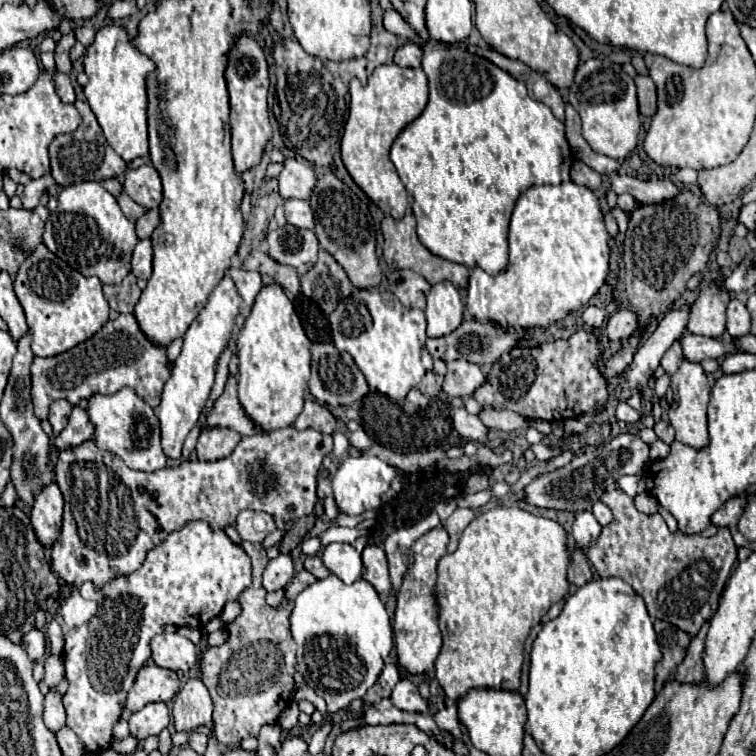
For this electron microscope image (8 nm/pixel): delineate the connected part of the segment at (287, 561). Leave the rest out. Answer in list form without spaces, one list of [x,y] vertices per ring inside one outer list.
[[[278,554],[274,560],[268,560],[268,566],[264,568],[264,588],[268,592],[274,592],[278,588],[284,588],[288,580],[294,576],[294,562],[290,554]]]

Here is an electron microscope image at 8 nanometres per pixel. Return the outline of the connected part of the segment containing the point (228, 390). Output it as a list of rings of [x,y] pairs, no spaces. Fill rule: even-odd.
[[[228,376],[228,382],[224,386],[224,392],[220,394],[220,398],[214,402],[214,406],[208,412],[206,424],[204,428],[232,428],[236,432],[240,432],[242,436],[252,436],[252,434],[260,434],[262,430],[248,418],[248,414],[244,412],[240,400],[238,400],[238,382],[236,376]]]

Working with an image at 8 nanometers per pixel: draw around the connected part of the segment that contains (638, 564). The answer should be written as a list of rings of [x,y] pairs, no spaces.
[[[622,490],[606,492],[600,500],[604,500],[610,506],[614,520],[602,528],[602,534],[598,536],[596,544],[590,546],[588,558],[590,558],[592,566],[596,568],[596,572],[602,578],[620,576],[624,582],[628,582],[636,590],[636,594],[640,594],[644,598],[650,618],[670,620],[674,626],[678,626],[680,630],[694,636],[700,630],[700,626],[712,618],[712,604],[714,604],[714,610],[718,608],[720,592],[722,592],[722,588],[730,576],[730,570],[736,562],[736,544],[732,540],[730,530],[720,528],[716,532],[716,536],[710,536],[710,538],[704,538],[700,534],[686,536],[680,532],[670,532],[662,514],[648,516],[648,514],[638,512],[634,508],[634,500],[628,494],[624,494]]]

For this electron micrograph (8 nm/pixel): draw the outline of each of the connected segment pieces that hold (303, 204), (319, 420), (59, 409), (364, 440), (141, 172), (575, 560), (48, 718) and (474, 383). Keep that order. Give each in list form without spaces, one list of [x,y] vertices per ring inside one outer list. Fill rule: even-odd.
[[[286,200],[284,210],[286,210],[288,224],[292,224],[296,228],[314,230],[314,214],[306,200]]]
[[[314,398],[304,400],[304,410],[296,418],[294,426],[298,430],[304,428],[314,428],[320,430],[320,434],[332,434],[336,430],[336,418],[330,414],[330,410],[322,404],[318,404]]]
[[[56,400],[56,402],[52,402],[48,420],[50,420],[52,428],[54,428],[54,436],[58,436],[58,434],[66,428],[70,412],[72,412],[72,404],[70,404],[70,402],[66,402],[66,400]]]
[[[358,428],[356,432],[350,434],[349,442],[351,446],[358,448],[358,450],[364,450],[364,448],[368,448],[372,444],[372,440],[368,438],[368,434],[362,428]]]
[[[144,164],[136,170],[126,170],[124,174],[124,192],[148,210],[158,210],[162,202],[162,184],[160,176],[152,164]]]
[[[570,546],[570,554],[572,554],[572,564],[568,568],[568,580],[570,580],[570,584],[584,586],[592,578],[588,558],[586,558],[586,554],[582,550],[578,550],[574,546]]]
[[[48,692],[46,700],[44,700],[44,724],[50,732],[58,732],[64,726],[66,718],[64,718],[64,706],[62,706],[62,698],[56,696],[54,692]]]
[[[452,360],[446,362],[446,376],[442,390],[448,396],[466,398],[472,396],[472,392],[484,384],[484,374],[476,364],[470,364],[468,360]]]

